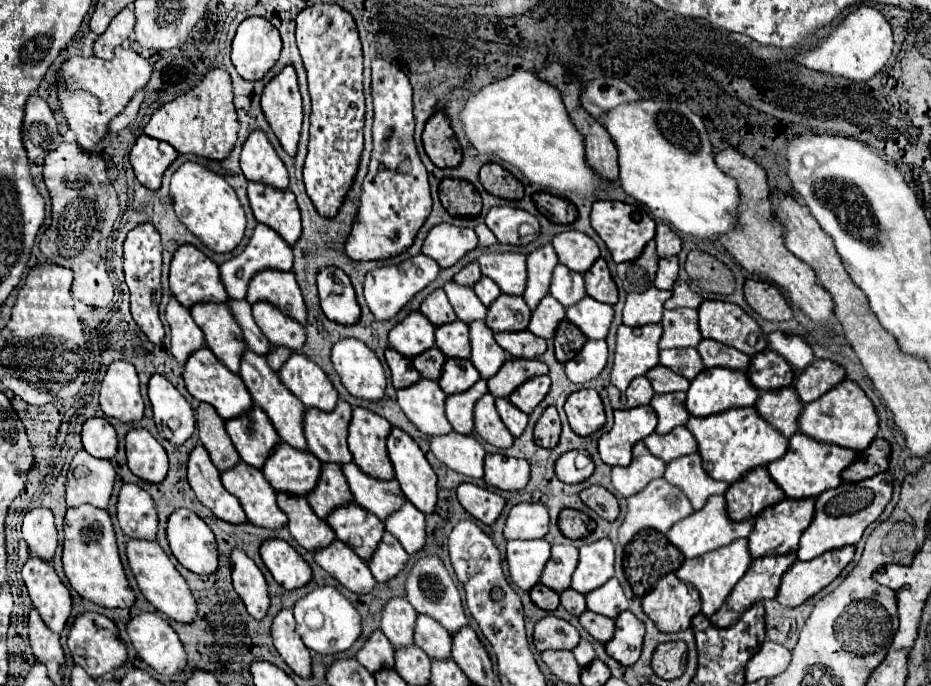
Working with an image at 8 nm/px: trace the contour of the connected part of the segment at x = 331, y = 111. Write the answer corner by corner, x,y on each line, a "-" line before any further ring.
314,4
302,10
296,20
296,42
312,98
304,184
318,214
334,218
354,182
364,150
362,46
354,20
336,4

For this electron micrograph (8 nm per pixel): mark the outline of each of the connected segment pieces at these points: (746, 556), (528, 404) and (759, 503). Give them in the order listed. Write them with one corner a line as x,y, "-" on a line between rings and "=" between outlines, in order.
738,538
738,540
734,540
732,544
728,544
724,548
712,550
704,556
698,556
698,558
684,560
684,564
676,570
676,576
680,580
692,584
700,592
702,614
712,616
724,604
724,600
732,592
734,584
746,574
750,564
752,564
752,556
750,556
750,550
748,550
748,538
=
536,376
536,378
524,382
524,386
518,386
508,398
516,408
520,408
526,414
532,414
532,410
544,400
548,390
550,390
550,378
=
754,468
726,492
728,516
736,522
752,520
760,510
784,500
784,490
768,478
768,468

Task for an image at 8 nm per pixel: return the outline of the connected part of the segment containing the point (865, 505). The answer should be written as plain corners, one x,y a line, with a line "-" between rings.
888,472
876,474
868,480
854,482
854,484
840,484
838,488
826,490
816,498
816,514
812,524
806,528
806,532
800,538
798,546
798,560
812,560
826,550
836,550
846,544
856,544
868,524
872,524
886,508
886,504
892,500
892,478

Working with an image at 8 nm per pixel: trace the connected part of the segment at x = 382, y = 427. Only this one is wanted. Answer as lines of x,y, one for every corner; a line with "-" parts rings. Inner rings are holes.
354,408
348,428
348,446
354,464
364,474
378,480
394,478
394,468
386,450
386,438
390,432
392,426
382,416
364,408

